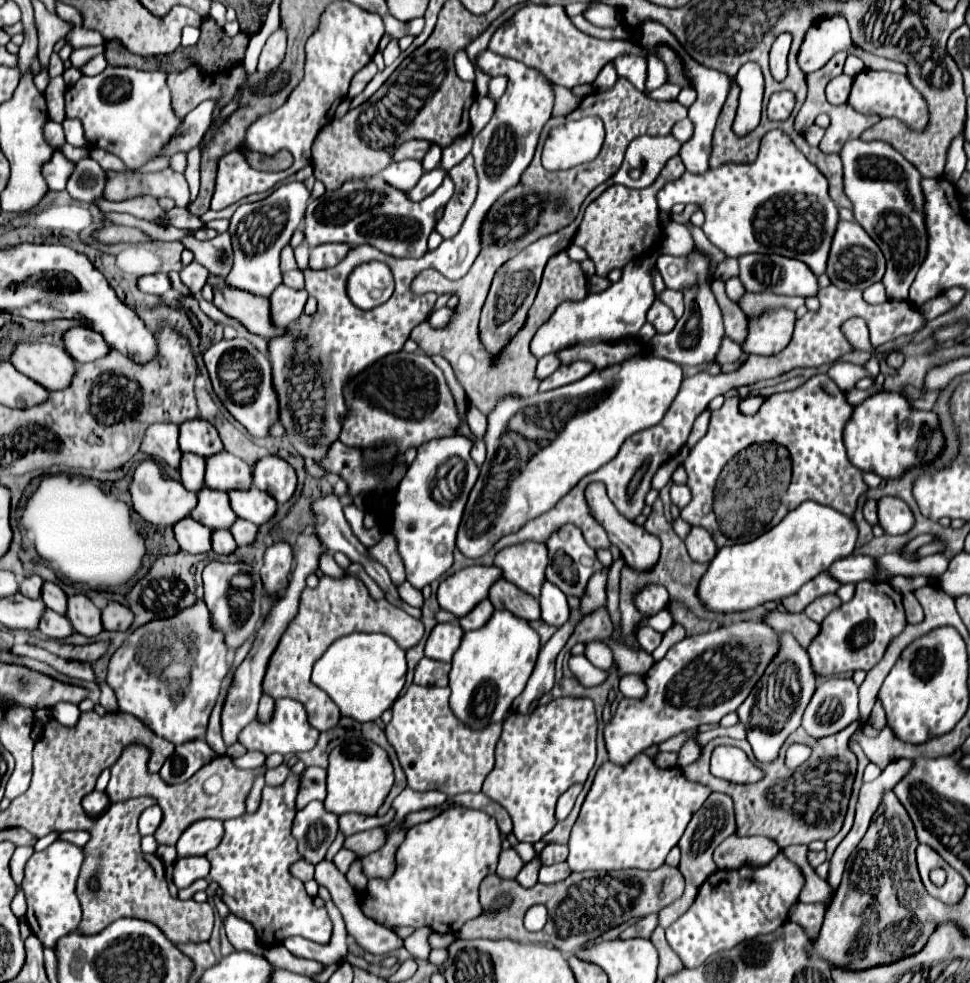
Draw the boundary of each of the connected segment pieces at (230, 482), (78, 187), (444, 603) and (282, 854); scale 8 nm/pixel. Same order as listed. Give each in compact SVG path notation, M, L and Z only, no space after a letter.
M219 452L217 456L205 458L207 472L205 484L213 490L231 490L231 488L249 488L251 486L251 466L231 456L229 452Z
M81 158L75 162L75 170L67 182L67 192L73 200L95 202L103 198L107 172L93 158Z
M469 566L439 584L439 606L457 618L465 616L481 600L487 598L489 586L501 576L501 570L495 566Z
M291 774L281 786L265 786L259 810L227 820L221 844L205 854L211 862L209 878L223 890L221 900L227 904L231 914L247 920L255 928L257 940L263 948L281 944L291 936L301 936L317 944L329 944L333 932L333 922L327 910L317 910L313 898L305 892L303 882L287 876L289 866L301 858L297 854L295 838L291 836L291 822L297 812L297 788L299 776L295 774Z

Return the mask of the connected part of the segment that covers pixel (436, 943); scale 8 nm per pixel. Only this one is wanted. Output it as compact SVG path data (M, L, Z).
M433 933L433 936L431 936L431 948L432 949L438 949L438 948L447 948L453 940L455 940L455 935L451 933L447 934L439 934L439 933Z

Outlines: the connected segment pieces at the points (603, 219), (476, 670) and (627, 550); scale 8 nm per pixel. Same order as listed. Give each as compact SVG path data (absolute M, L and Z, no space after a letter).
M673 156L663 172L657 176L655 184L643 190L631 190L625 186L611 186L607 188L597 200L593 200L583 216L583 222L573 238L573 244L587 250L589 258L595 262L597 276L607 276L613 268L623 268L627 262L635 260L637 256L655 250L661 242L661 226L659 226L659 206L657 206L657 192L663 184L677 180L685 172L685 166L679 156Z
M495 610L491 614L491 620L487 620L483 628L465 632L461 638L459 650L453 654L453 668L449 672L449 688L451 688L449 702L451 702L451 710L455 712L455 716L471 728L485 728L487 724L503 722L511 702L523 692L535 668L539 648L541 648L539 634L529 626L529 622L511 612L503 612L503 610Z
M591 482L585 490L585 500L587 500L587 506L589 506L589 512L591 516L605 528L611 544L615 544L621 554L625 556L625 562L637 570L647 570L655 564L655 560L659 558L659 540L655 536L651 536L649 532L645 532L641 526L637 526L635 522L627 520L625 516L621 516L617 512L617 508L613 506L613 502L609 500L607 492L605 492L605 484L603 482Z

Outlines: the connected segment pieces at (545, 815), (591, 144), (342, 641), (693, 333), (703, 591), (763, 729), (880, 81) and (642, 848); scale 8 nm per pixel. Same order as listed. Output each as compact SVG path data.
M555 698L545 706L535 708L531 716L513 712L503 722L503 732L495 748L495 768L485 778L483 794L499 802L513 820L513 834L519 842L537 842L557 824L555 820L555 802L557 798L575 782L585 782L593 764L595 764L595 736L597 736L597 718L595 708L589 698Z
M599 118L581 119L557 126L549 132L542 151L542 165L547 170L573 168L591 162L599 154L605 138Z
M355 632L335 640L327 652L315 662L311 682L319 686L339 706L343 716L357 722L371 722L391 708L405 684L405 650L385 634Z
M691 252L687 256L661 256L657 266L661 268L665 286L683 292L685 314L677 322L673 332L653 336L651 346L647 350L657 358L665 358L681 366L685 364L701 366L701 364L715 362L723 338L723 322L721 322L721 310L711 292L711 276L709 276L711 258L701 252Z
M811 500L803 502L763 536L747 544L721 548L699 582L699 598L707 608L719 612L749 610L763 602L781 600L825 572L835 560L849 556L855 542L857 524L853 518Z
M779 632L779 652L771 660L767 672L759 678L759 684L751 690L747 700L739 706L739 720L747 726L747 740L759 762L771 762L785 738L799 728L801 716L815 692L815 674L807 650L789 632Z
M865 70L853 78L853 96L855 96L855 108L861 114L877 114L881 118L895 116L903 120L913 130L923 130L927 124L927 104L923 96L911 86L905 74L893 74L893 72L875 72Z
M647 754L635 756L635 760L631 760L631 764L625 766L605 762L597 770L593 786L587 792L579 818L571 830L569 858L567 858L569 868L573 872L585 872L585 870L623 870L623 868L655 870L663 866L665 856L673 846L677 846L691 816L707 800L709 794L711 790L707 786L689 782L679 768L667 768L667 770L657 768L651 756Z

